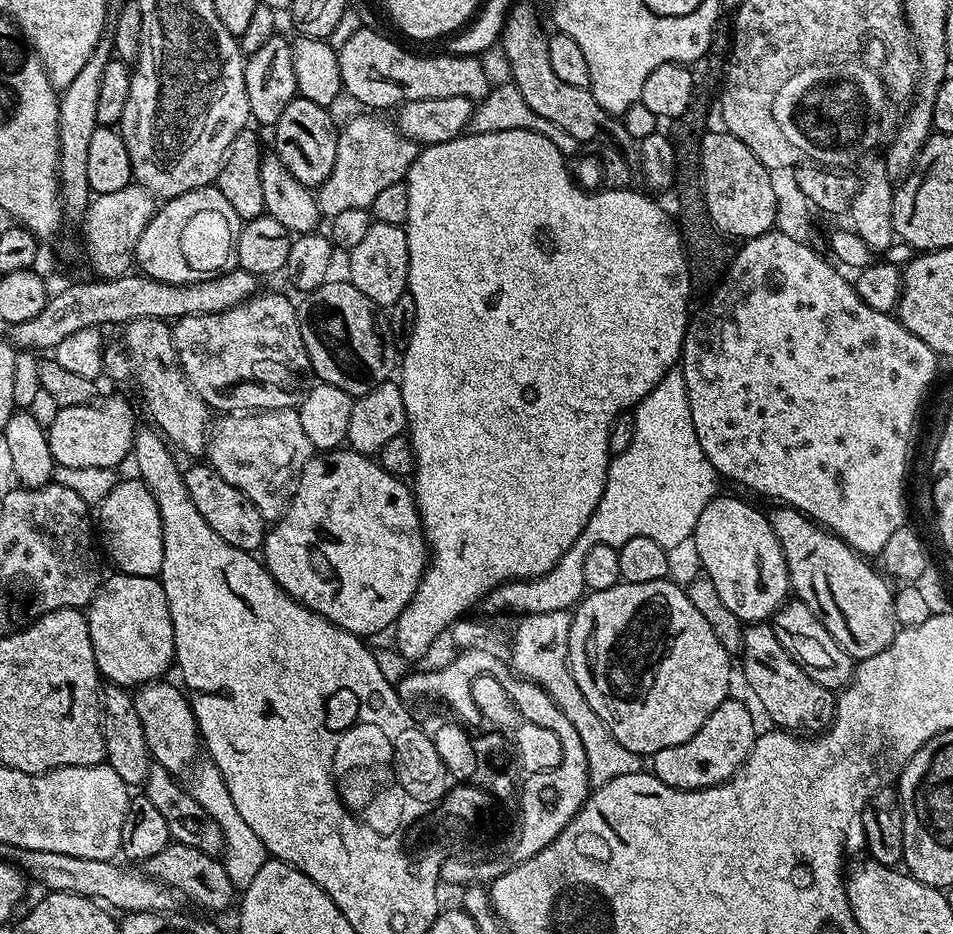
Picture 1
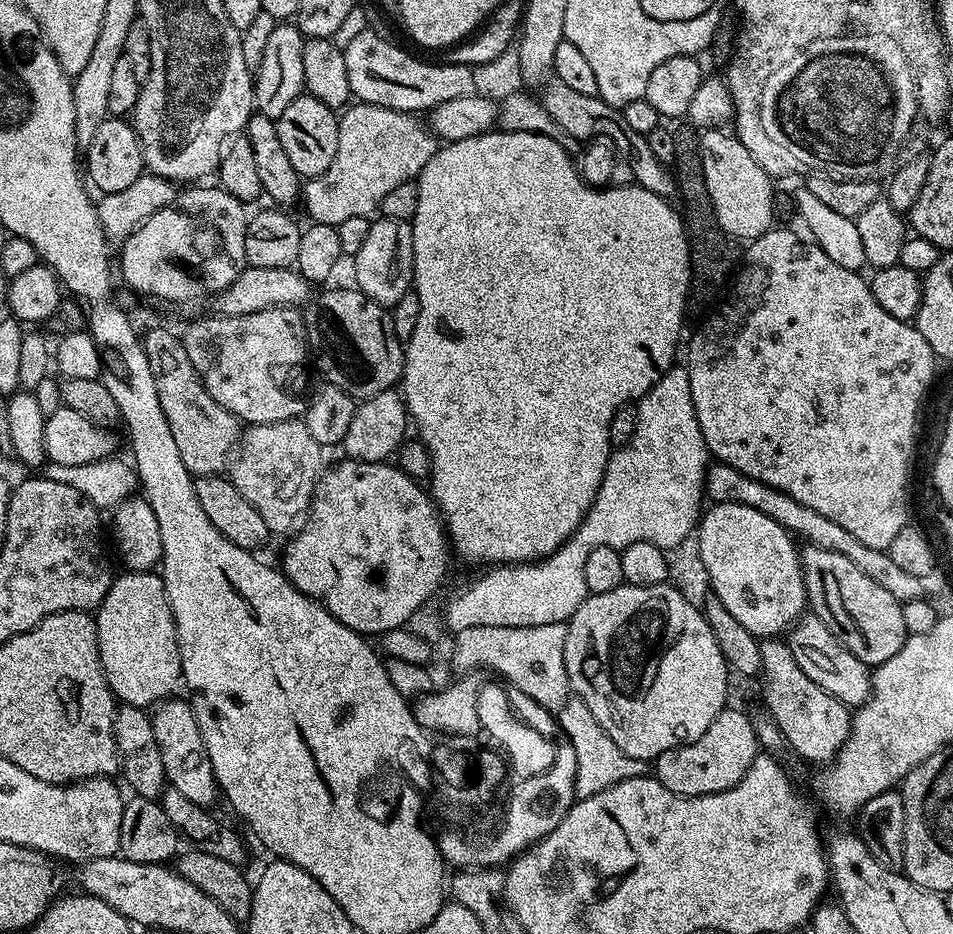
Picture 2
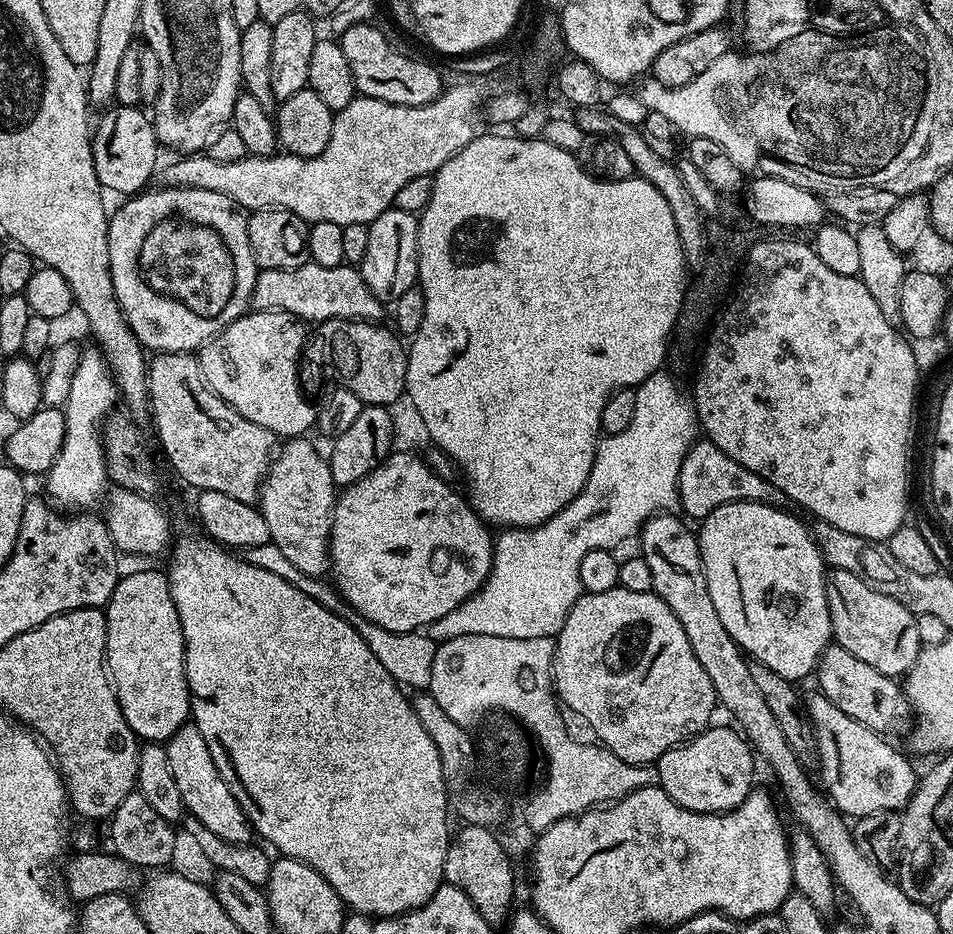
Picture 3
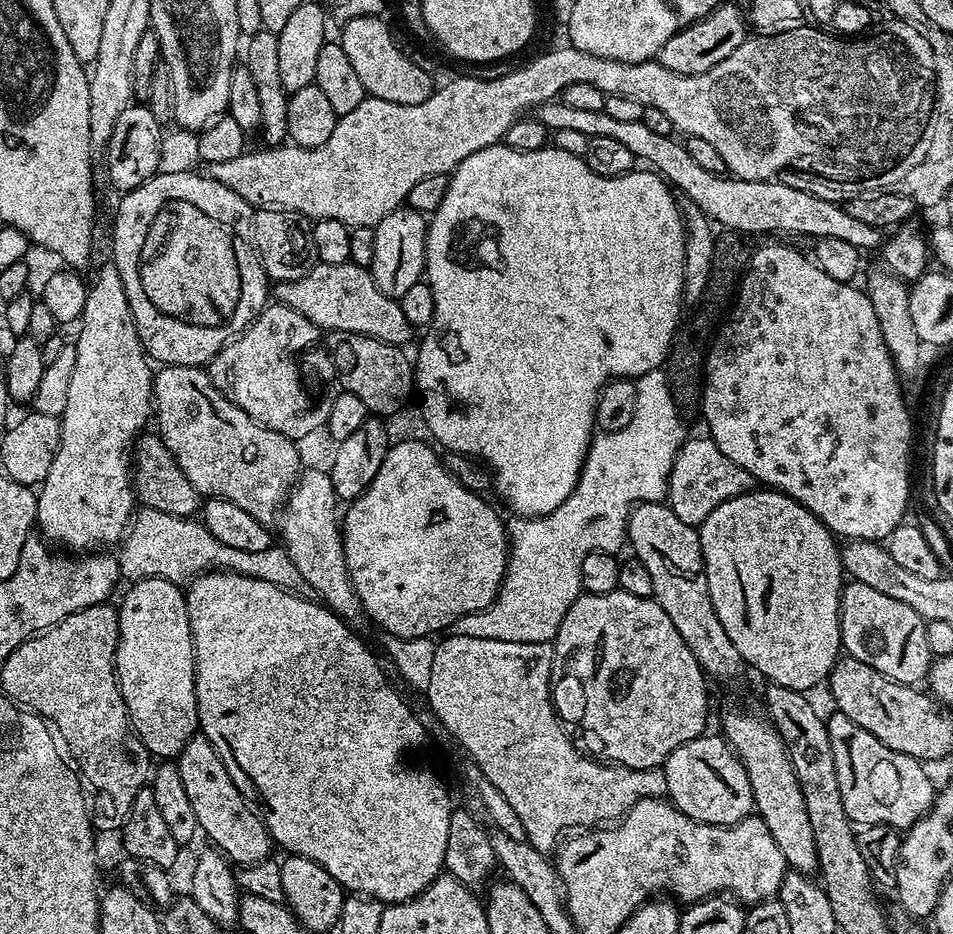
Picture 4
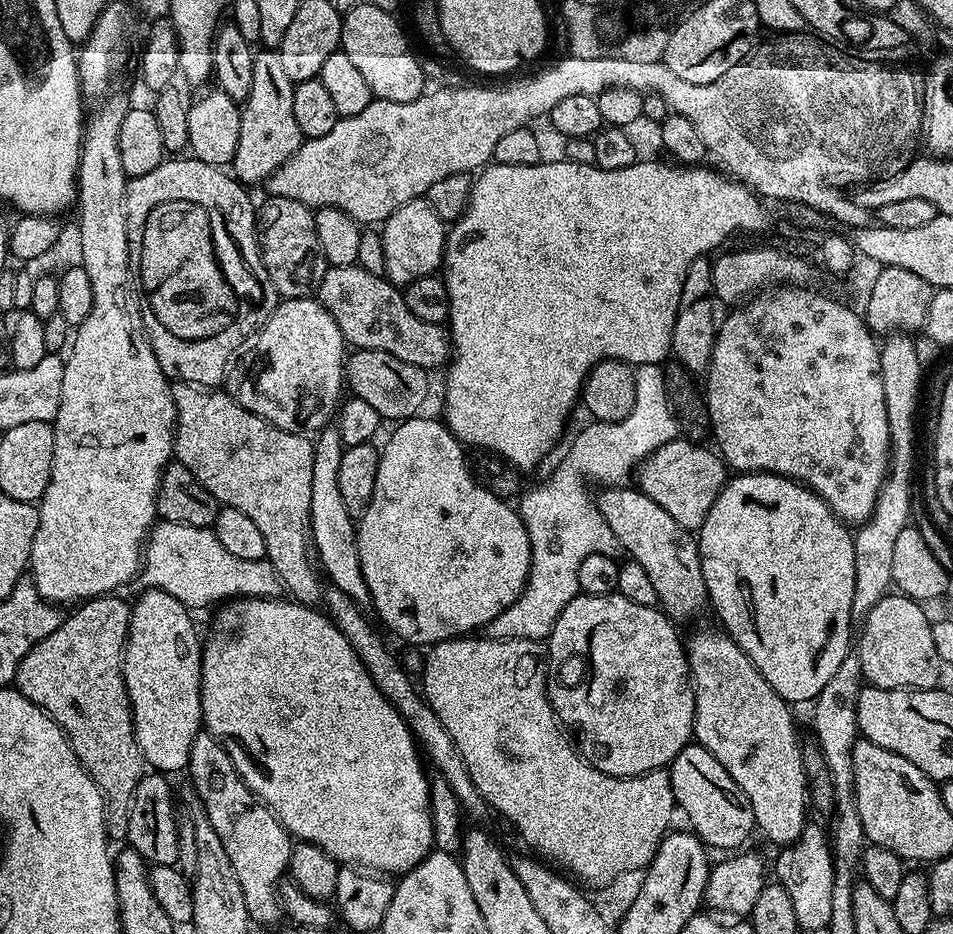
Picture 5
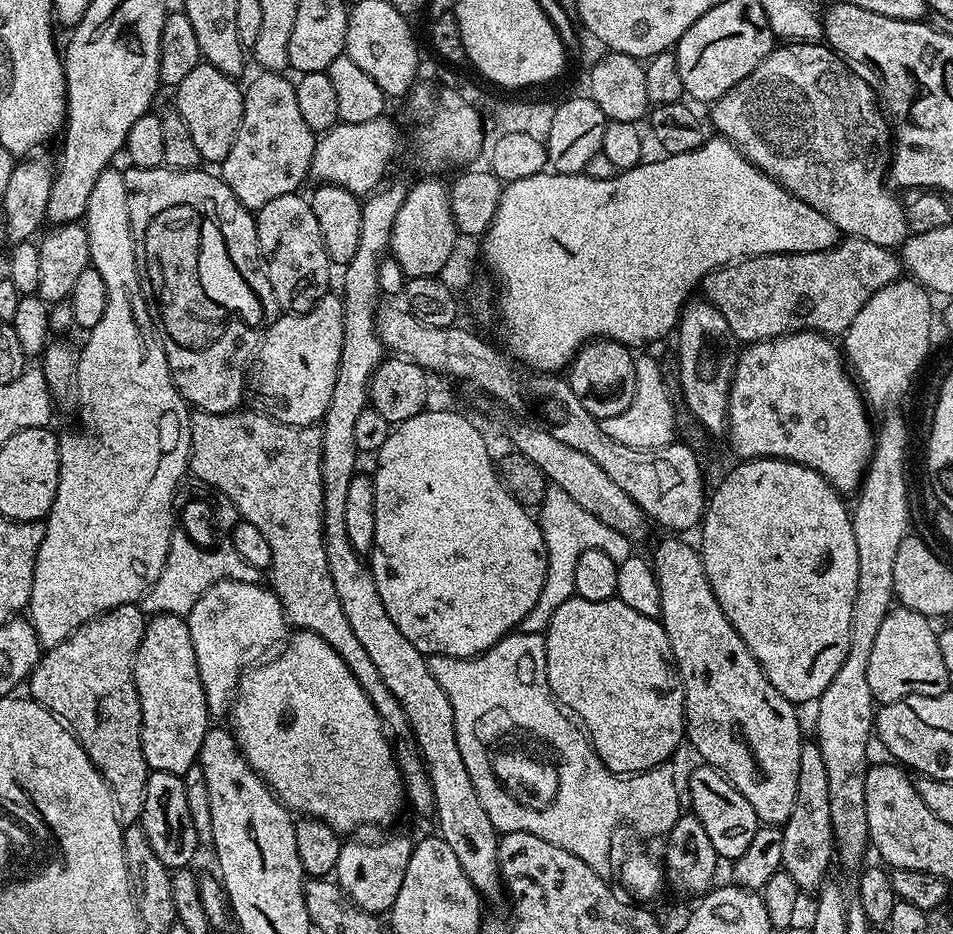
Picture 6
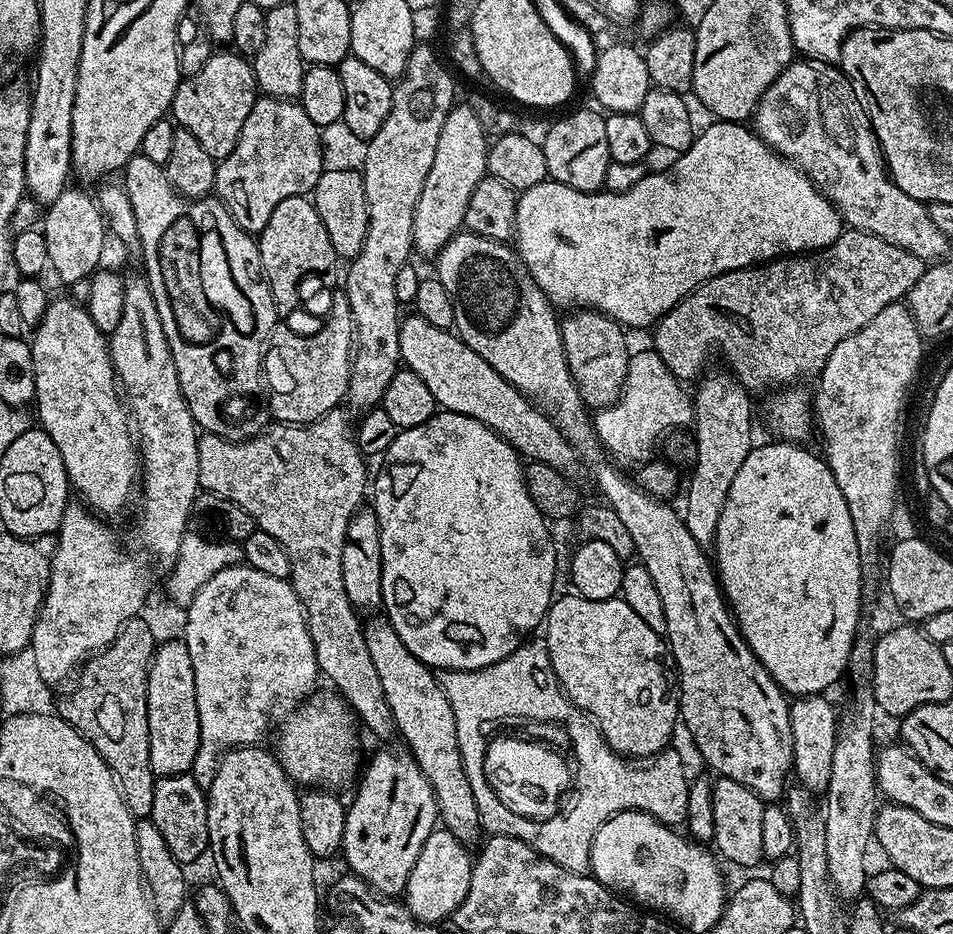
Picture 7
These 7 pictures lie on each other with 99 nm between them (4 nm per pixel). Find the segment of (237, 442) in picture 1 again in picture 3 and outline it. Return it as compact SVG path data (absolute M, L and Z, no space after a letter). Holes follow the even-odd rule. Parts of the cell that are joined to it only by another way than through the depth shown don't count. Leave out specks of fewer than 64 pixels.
M288 438L283 444L284 449L275 453L258 487L258 507L262 518L266 518L266 526L270 526L271 543L276 544L298 566L302 574L321 577L328 564L328 534L338 495L338 486L332 481L332 465L325 457L324 460L320 457L319 450L308 438Z

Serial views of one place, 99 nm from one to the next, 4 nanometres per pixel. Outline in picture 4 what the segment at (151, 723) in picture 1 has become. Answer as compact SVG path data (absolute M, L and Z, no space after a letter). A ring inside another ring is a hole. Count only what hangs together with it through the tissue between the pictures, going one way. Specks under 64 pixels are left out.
M202 734L191 736L174 763L178 774L182 774L182 787L186 790L186 798L190 798L194 818L198 818L199 831L203 835L205 832L233 865L256 864L269 859L271 852L268 851L274 848L274 841L268 835L268 828L242 798L230 774L226 774L226 766L222 766L211 742Z

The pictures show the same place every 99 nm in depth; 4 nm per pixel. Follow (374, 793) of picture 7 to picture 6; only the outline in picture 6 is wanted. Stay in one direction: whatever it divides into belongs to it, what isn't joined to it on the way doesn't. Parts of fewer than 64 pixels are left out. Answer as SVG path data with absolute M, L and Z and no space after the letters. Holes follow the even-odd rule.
M388 836L373 844L363 844L360 840L341 843L334 879L362 910L377 914L391 913L394 898L398 898L398 890L402 890L402 878L406 878L412 845L413 841L404 836Z

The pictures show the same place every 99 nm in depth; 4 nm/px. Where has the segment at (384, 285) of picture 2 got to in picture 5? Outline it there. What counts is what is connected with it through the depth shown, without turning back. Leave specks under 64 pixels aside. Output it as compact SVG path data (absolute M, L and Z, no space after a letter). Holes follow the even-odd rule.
M427 199L411 200L398 206L398 210L383 221L380 232L382 251L386 254L384 276L391 284L407 286L410 282L418 282L418 278L433 275L444 262L445 235L445 221L434 214Z

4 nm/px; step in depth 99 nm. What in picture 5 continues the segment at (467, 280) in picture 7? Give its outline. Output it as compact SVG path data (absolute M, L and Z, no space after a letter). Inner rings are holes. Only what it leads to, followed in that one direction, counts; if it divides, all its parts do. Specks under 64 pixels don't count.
M723 631L694 633L692 637L687 637L686 651L696 703L696 717L692 727L695 743L710 750L710 754L714 754L714 758L726 766L730 778L738 782L742 794L746 794L750 802L750 810L754 810L756 828L764 831L765 838L773 840L776 846L793 844L798 834L802 834L810 813L808 775L802 766L802 740L796 737L796 724L792 721L793 709L788 701L772 689L770 682L762 678L754 662L750 662L748 655L736 645L731 636Z

